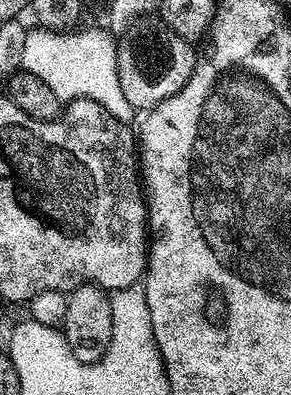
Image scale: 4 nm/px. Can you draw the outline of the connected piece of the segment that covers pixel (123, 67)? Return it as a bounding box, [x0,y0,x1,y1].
[117,16,199,112]

